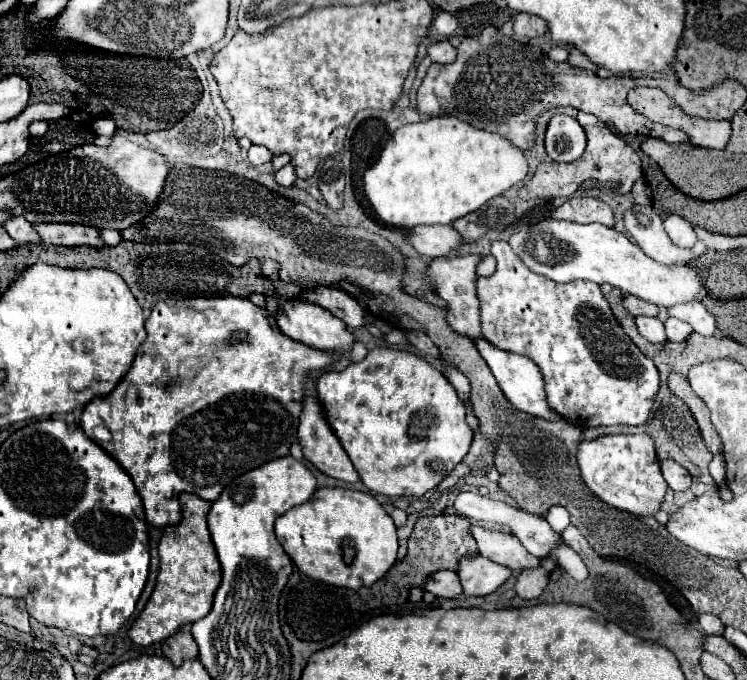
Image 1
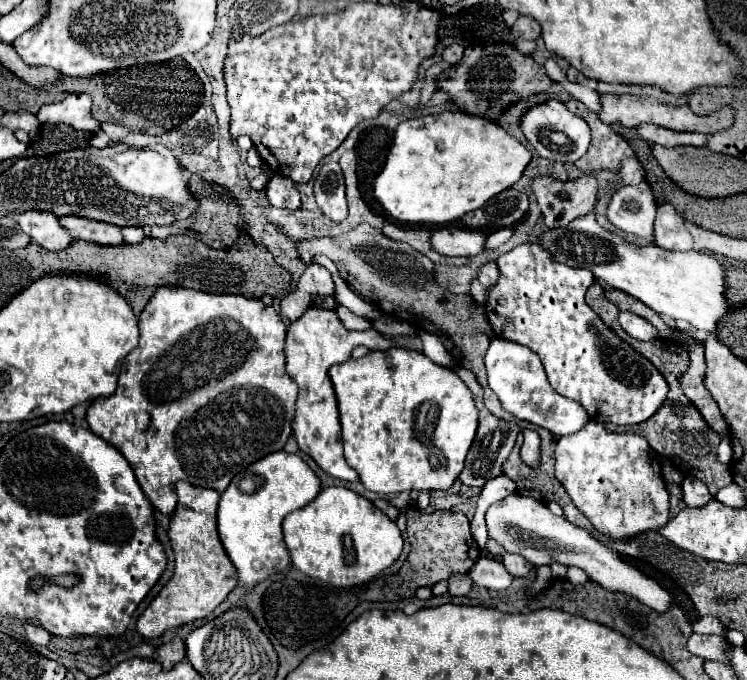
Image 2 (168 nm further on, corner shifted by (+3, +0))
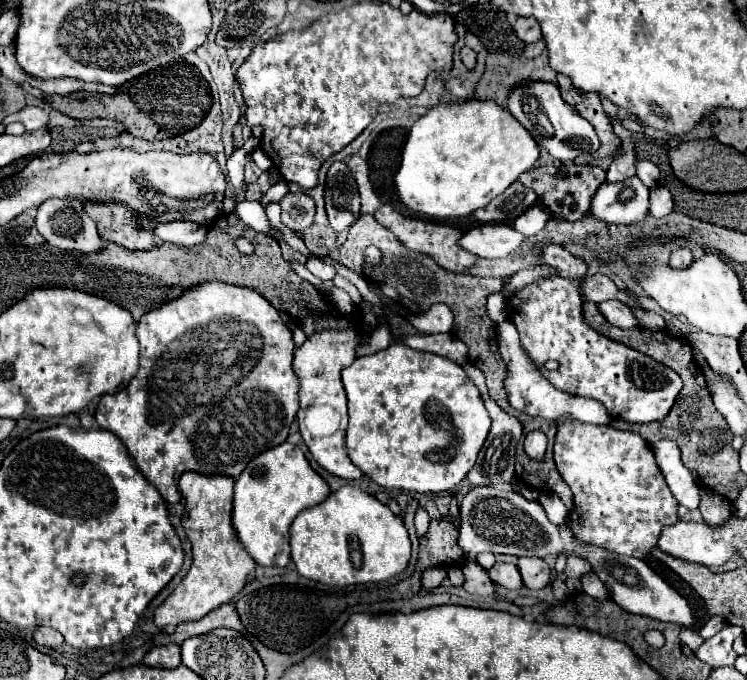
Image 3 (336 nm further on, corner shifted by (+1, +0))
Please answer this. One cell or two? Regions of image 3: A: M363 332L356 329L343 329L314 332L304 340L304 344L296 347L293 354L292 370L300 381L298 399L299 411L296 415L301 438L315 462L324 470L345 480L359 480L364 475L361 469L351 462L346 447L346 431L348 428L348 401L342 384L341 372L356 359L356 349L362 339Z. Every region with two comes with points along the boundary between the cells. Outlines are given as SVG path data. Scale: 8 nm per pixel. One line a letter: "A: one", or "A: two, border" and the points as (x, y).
A: one

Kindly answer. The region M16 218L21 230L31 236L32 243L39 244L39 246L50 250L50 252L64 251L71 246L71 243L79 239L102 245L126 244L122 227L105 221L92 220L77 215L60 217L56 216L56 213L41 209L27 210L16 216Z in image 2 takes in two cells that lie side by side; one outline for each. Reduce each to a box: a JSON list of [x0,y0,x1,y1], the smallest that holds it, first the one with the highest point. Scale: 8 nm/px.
[[16,209,76,252],[60,215,126,245]]

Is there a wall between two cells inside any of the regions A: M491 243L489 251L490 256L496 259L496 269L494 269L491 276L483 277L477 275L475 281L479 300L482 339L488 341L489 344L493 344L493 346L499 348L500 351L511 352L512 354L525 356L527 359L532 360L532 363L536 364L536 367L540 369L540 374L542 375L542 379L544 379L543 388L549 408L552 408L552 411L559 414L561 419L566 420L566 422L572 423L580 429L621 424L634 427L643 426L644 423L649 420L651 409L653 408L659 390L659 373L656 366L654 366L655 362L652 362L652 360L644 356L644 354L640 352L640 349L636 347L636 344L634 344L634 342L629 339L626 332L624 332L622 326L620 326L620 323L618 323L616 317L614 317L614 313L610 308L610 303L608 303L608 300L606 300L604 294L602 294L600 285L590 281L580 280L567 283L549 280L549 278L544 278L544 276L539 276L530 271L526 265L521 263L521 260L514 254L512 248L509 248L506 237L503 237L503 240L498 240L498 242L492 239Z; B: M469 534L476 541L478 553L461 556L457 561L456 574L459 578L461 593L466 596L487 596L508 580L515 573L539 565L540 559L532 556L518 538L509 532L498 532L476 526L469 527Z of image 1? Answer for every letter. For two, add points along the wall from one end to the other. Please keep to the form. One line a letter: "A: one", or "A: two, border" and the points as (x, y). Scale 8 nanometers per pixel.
A: one
B: two, border (478, 553), (505, 565), (513, 571)

